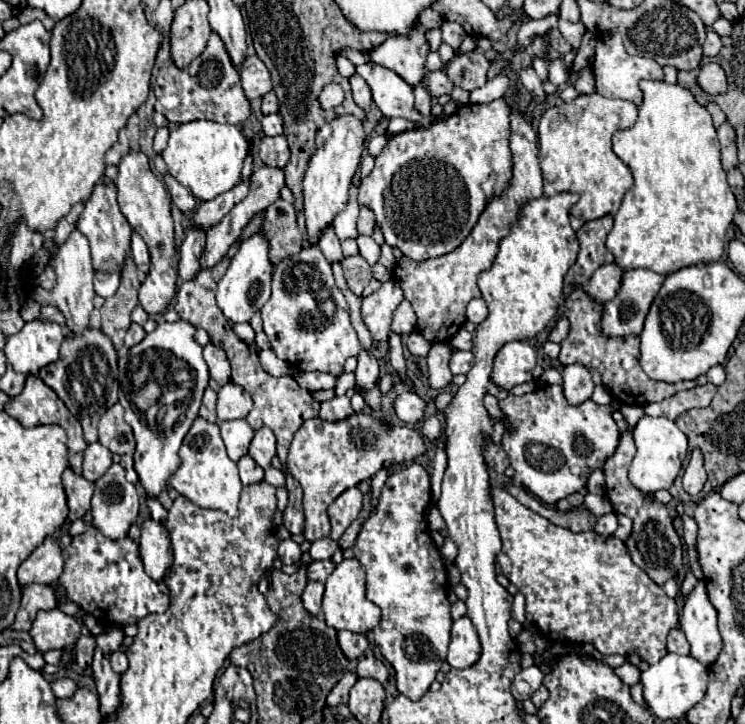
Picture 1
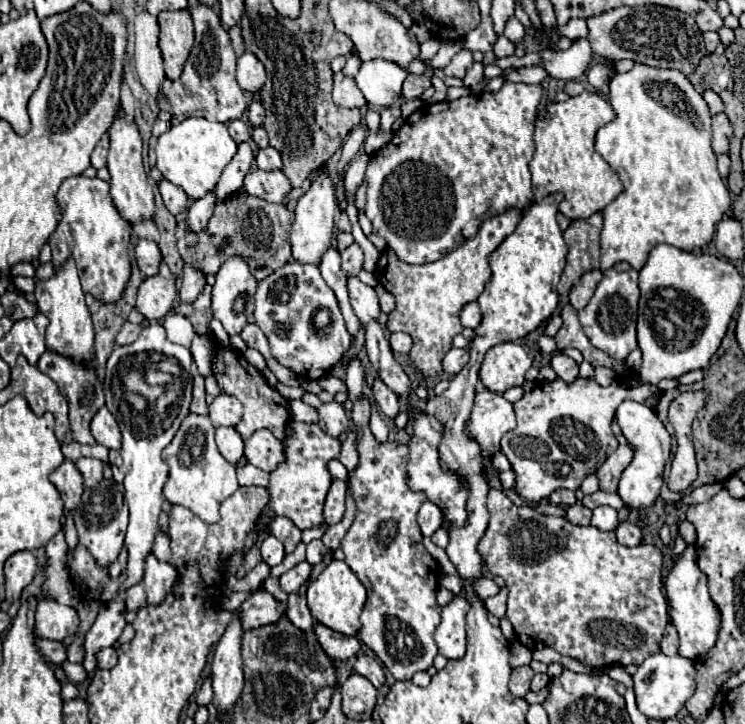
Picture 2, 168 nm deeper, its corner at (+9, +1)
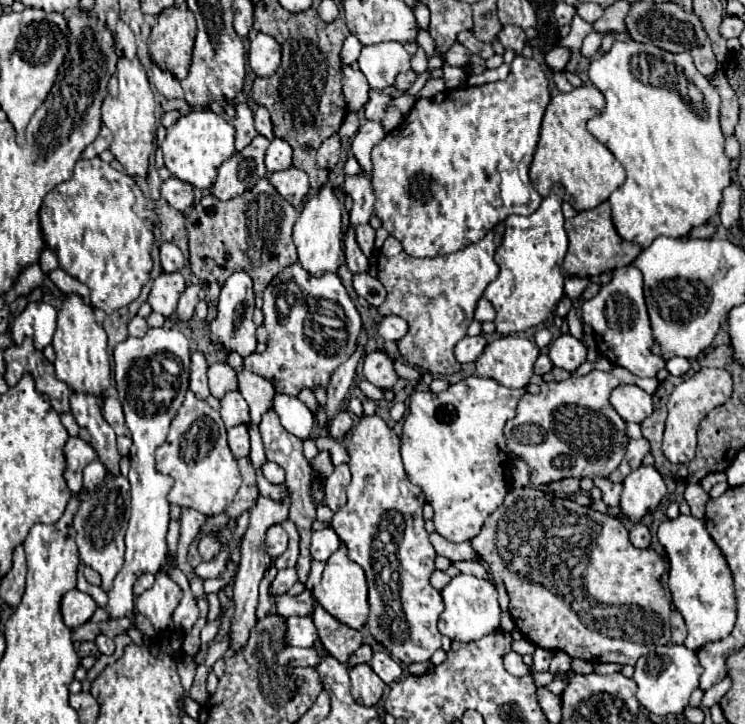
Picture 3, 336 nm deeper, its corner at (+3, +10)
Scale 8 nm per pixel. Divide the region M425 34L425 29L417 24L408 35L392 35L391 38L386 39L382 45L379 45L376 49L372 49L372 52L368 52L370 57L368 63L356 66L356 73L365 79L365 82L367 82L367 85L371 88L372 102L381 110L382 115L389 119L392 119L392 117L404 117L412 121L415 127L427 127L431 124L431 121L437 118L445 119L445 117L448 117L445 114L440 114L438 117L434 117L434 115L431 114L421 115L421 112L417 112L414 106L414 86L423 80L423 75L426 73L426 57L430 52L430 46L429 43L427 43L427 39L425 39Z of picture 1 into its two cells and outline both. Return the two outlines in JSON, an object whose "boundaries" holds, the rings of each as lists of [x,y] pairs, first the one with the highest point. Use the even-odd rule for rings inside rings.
{"boundaries":[[[[417,24],[408,35],[392,35],[382,45],[379,45],[376,49],[372,49],[372,52],[368,52],[370,61],[395,71],[397,75],[400,75],[404,81],[409,83],[409,86],[416,86],[422,82],[423,75],[426,73],[425,62],[430,52],[430,46],[427,43],[427,39],[425,39],[425,34],[425,29]]],[[[370,60],[364,65],[356,66],[356,73],[361,78],[365,79],[367,85],[371,88],[372,102],[380,109],[384,117],[392,119],[392,117],[404,117],[412,121],[415,127],[427,127],[431,124],[431,121],[435,119],[445,119],[448,117],[445,114],[440,114],[438,117],[434,115],[421,115],[421,112],[417,112],[414,106],[414,86],[409,86],[409,83],[404,81],[400,75],[397,75],[395,71],[387,69],[382,65],[372,63]]]]}

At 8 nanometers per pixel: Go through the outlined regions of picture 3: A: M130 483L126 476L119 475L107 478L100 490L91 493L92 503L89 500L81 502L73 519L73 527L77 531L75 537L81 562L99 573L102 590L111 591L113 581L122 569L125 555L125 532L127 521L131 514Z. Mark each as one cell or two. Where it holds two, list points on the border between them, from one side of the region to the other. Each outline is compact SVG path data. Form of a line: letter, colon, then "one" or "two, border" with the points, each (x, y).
A: one

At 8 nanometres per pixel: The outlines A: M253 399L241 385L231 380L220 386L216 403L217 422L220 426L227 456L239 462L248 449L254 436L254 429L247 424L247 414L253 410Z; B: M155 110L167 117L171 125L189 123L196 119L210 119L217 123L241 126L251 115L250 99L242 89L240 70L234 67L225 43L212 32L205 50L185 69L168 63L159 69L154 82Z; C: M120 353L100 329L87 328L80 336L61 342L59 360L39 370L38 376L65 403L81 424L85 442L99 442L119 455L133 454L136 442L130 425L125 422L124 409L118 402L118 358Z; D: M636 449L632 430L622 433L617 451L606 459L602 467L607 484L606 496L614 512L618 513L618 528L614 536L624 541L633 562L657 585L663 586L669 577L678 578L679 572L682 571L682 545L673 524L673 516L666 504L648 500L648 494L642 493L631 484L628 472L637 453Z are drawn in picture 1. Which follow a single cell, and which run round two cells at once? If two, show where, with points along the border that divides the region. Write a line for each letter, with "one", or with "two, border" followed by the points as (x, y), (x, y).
A: two, border (245, 418), (222, 420), (218, 423)
B: one
C: two, border (117, 402), (98, 420), (98, 441)
D: two, border (618, 514), (625, 514), (632, 521), (630, 535), (624, 542)

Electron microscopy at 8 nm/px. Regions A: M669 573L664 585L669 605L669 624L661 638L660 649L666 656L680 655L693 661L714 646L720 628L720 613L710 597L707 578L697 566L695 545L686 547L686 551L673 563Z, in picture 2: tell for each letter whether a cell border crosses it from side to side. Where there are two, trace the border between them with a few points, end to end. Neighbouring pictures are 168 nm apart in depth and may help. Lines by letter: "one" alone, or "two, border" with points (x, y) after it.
A: two, border (669, 623), (673, 625), (678, 635), (677, 652), (679, 654)

